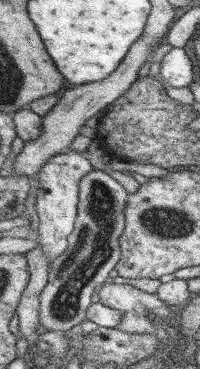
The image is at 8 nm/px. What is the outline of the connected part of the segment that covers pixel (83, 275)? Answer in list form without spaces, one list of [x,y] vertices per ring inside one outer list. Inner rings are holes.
[[[101,169],[91,170],[86,173],[78,185],[78,200],[77,200],[77,218],[76,224],[73,226],[73,232],[69,234],[68,245],[65,248],[64,253],[60,253],[49,263],[49,276],[47,277],[47,283],[39,294],[39,309],[38,309],[38,325],[46,329],[48,332],[62,331],[65,332],[72,328],[72,326],[82,326],[82,322],[87,320],[87,309],[94,302],[98,302],[98,290],[102,288],[107,282],[111,282],[111,279],[115,277],[115,270],[117,270],[118,261],[121,258],[121,249],[119,237],[124,232],[125,217],[124,210],[126,208],[126,201],[129,198],[130,190],[126,190],[126,186],[122,186],[122,182],[118,182],[118,178],[110,177],[110,174],[103,172]]]

